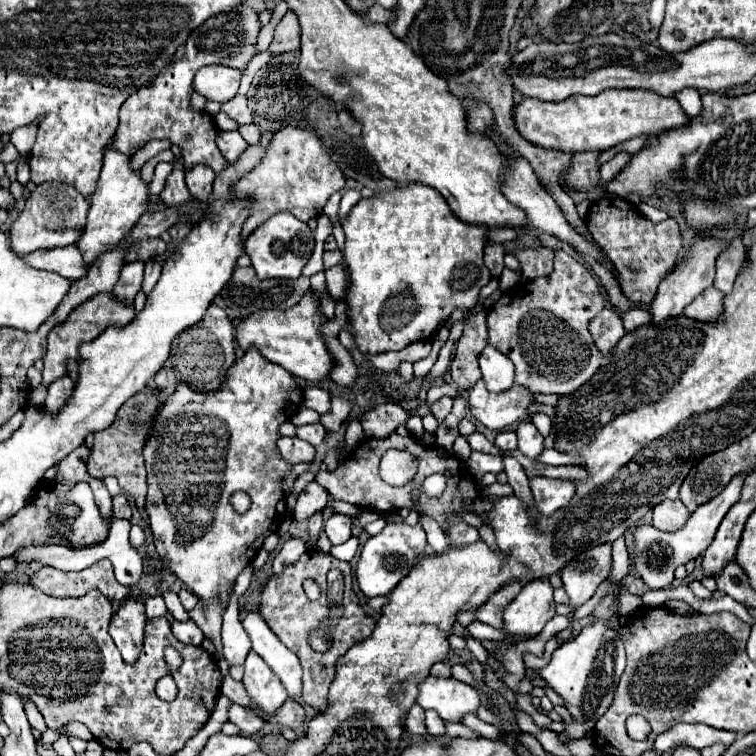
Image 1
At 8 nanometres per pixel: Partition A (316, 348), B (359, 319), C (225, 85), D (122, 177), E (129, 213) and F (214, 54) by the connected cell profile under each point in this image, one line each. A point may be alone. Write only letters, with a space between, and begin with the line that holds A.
A
B
C
D E
F

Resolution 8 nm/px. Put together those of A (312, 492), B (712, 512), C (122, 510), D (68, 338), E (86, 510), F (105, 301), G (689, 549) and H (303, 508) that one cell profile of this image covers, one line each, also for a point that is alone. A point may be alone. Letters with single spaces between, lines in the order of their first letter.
A H
B G
C
D F
E

